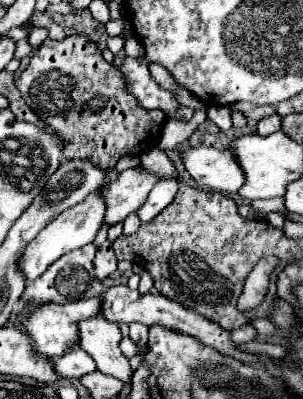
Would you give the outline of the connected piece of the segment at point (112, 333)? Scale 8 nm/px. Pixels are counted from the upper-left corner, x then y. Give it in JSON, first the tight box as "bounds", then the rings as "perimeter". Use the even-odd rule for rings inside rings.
{"bounds":[78,313,132,381],"perimeter":[[[100,313],[78,323],[80,349],[84,349],[98,365],[98,371],[128,381],[132,371],[128,359],[122,355],[118,343],[122,339],[120,327],[112,321],[106,321]]]}

